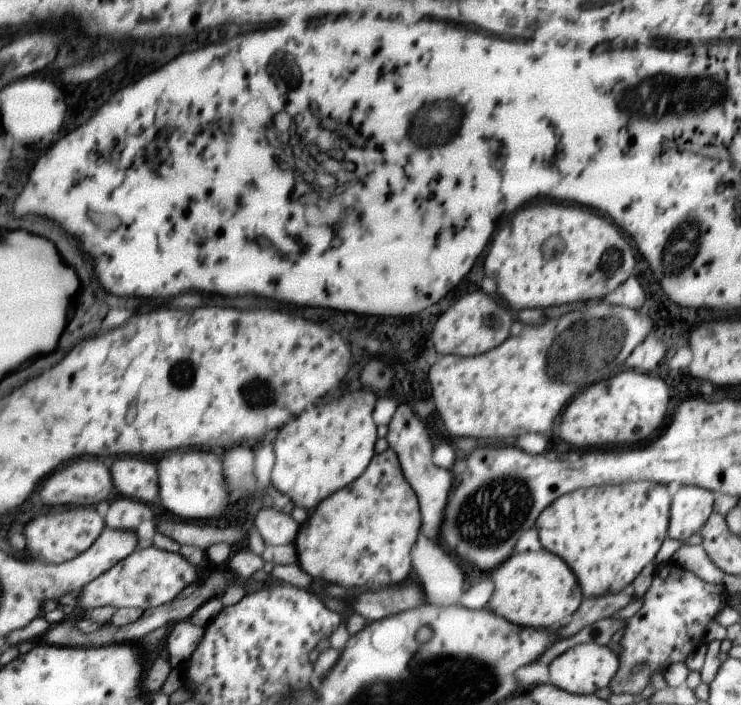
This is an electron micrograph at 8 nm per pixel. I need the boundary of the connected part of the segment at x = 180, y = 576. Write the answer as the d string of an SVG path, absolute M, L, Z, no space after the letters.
M155 546L139 548L81 590L81 608L87 614L93 608L103 606L115 606L117 609L133 607L146 611L168 605L179 598L185 588L199 582L201 567L206 565L191 564L185 556L178 553L171 554Z

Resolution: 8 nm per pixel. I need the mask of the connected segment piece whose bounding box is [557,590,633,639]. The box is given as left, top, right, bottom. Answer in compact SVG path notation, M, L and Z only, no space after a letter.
M621 590L617 594L605 594L604 597L585 598L573 616L570 616L567 622L559 627L557 638L573 636L584 626L618 614L618 610L621 610L632 600L632 596L625 590Z

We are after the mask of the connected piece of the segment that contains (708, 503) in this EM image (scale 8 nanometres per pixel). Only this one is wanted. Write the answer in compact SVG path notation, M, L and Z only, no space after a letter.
M693 485L675 487L668 526L669 538L683 542L695 532L700 532L711 516L715 502L716 494L713 491Z

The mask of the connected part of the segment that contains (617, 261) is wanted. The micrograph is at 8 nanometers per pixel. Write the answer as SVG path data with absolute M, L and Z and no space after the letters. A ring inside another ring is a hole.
M545 202L525 206L513 216L513 254L511 222L497 232L497 240L489 242L483 270L486 277L496 280L496 293L503 302L513 310L521 310L601 298L611 294L631 274L633 266L633 250L611 222L591 216L585 208ZM543 246L549 246L549 250L545 252Z

